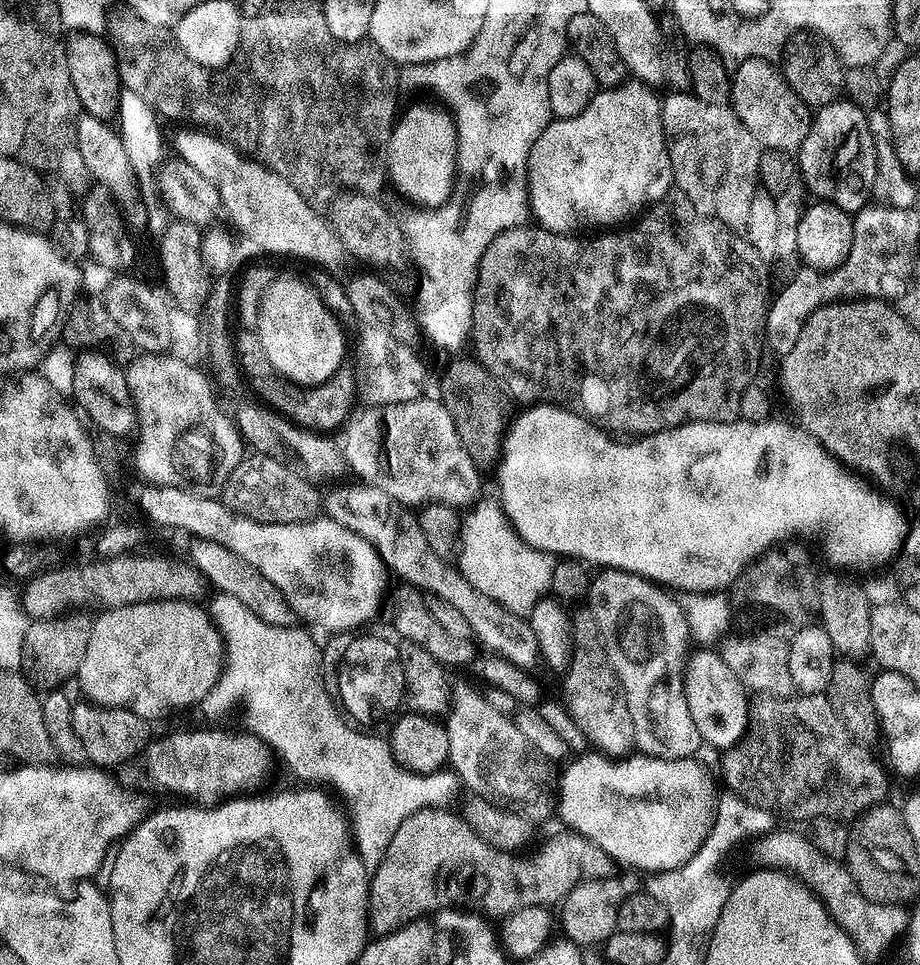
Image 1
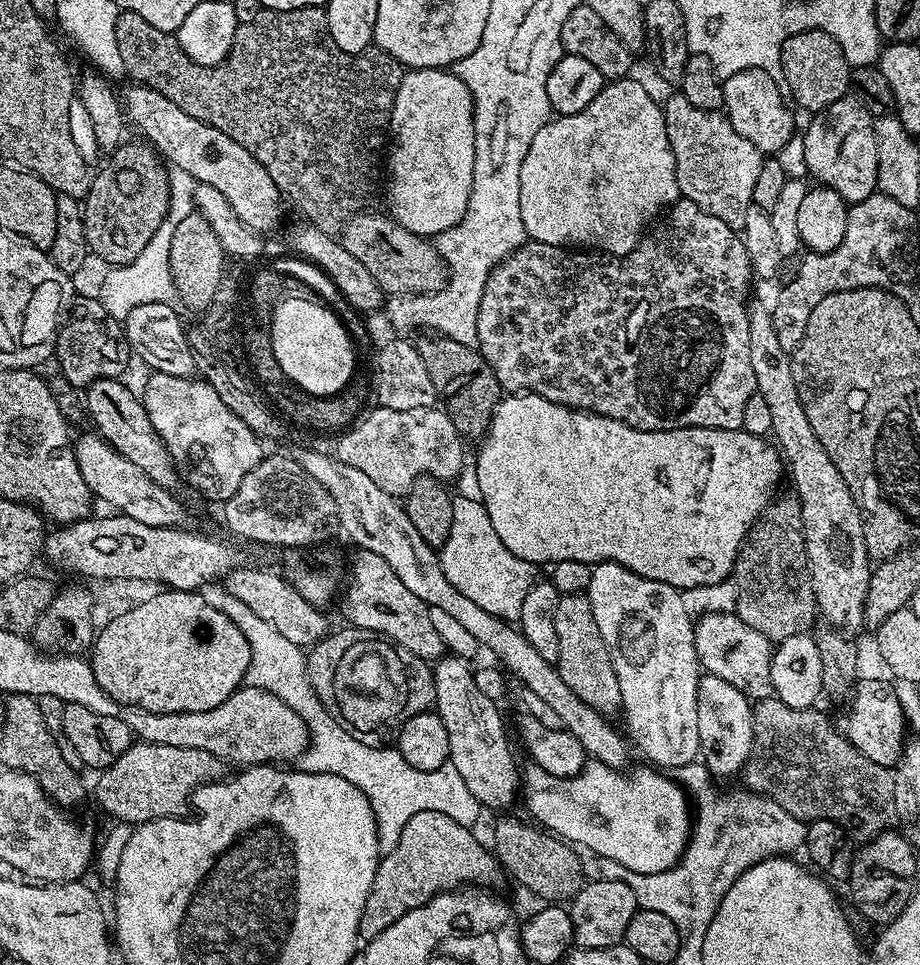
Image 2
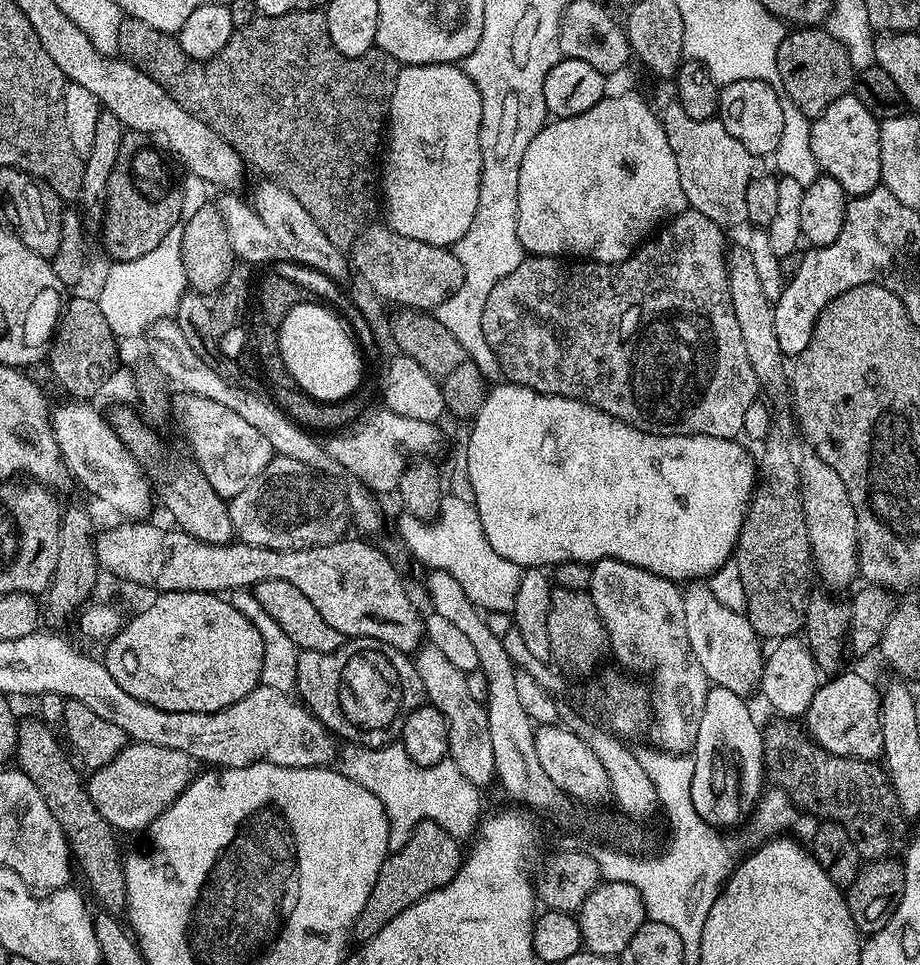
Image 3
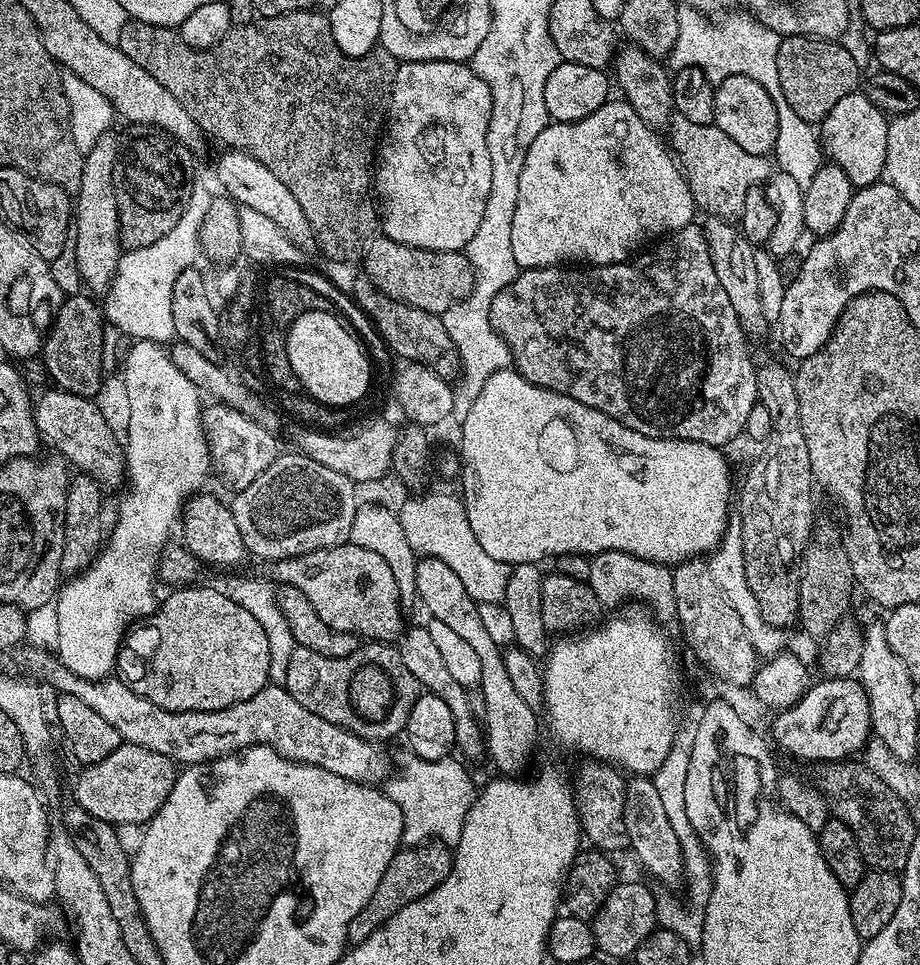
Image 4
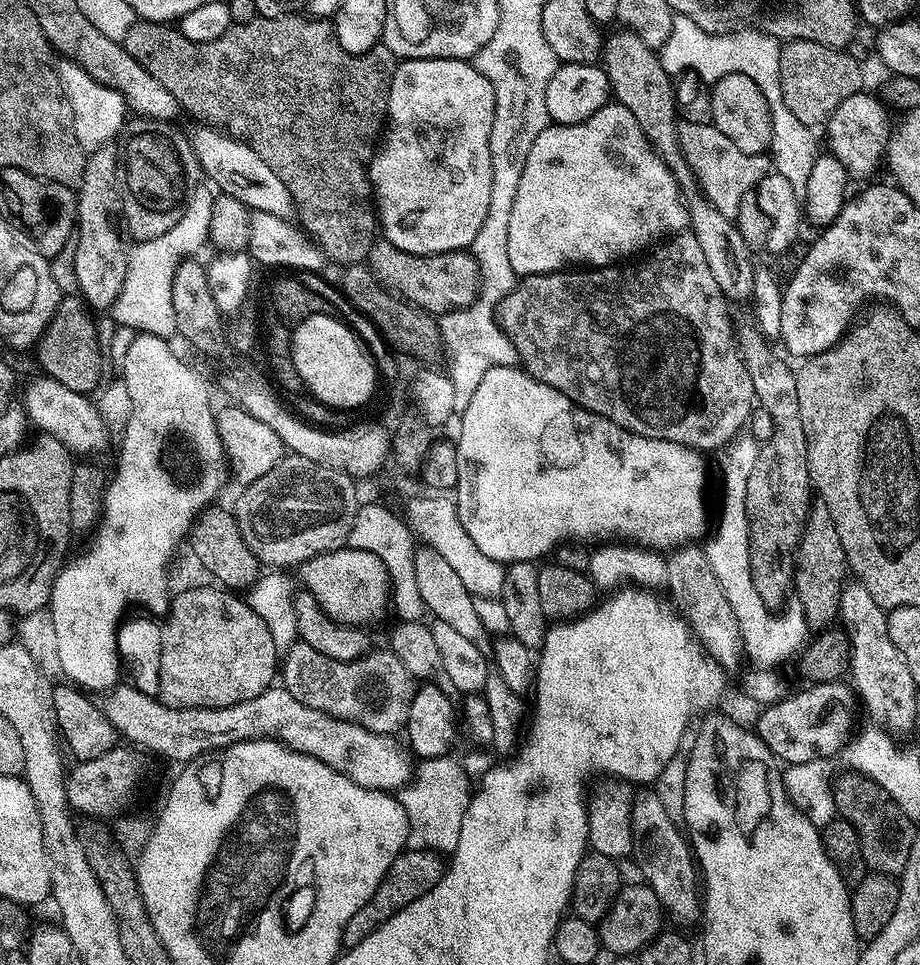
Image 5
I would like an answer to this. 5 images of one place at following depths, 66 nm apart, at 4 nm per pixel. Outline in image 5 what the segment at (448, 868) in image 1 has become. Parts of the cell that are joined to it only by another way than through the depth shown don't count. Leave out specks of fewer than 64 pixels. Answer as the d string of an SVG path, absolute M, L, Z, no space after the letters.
M405 850L398 858L394 858L390 870L386 870L386 878L382 878L378 890L374 890L370 902L366 902L366 906L362 906L362 910L358 910L358 914L354 914L350 922L346 922L346 930L342 930L343 947L349 949L358 946L358 942L370 938L370 934L374 934L374 930L378 930L382 922L394 918L398 910L410 906L410 902L422 898L422 894L430 891L444 873L445 865L442 860L440 864L440 860L441 857L437 853L427 850Z

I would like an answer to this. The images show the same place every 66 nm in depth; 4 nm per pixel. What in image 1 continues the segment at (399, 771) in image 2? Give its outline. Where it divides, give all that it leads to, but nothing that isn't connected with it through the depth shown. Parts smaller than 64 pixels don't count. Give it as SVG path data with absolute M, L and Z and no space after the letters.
M225 592L213 595L212 604L207 605L208 614L216 622L226 645L226 665L221 673L220 681L205 698L202 711L208 716L220 716L228 712L239 700L244 700L248 707L248 716L252 719L255 735L259 736L277 757L288 763L288 768L297 776L297 781L311 782L316 786L333 784L346 799L352 803L356 811L354 816L354 843L369 870L374 870L382 862L386 854L386 846L390 846L390 838L410 818L410 814L418 814L418 810L427 808L448 808L451 800L459 792L462 785L455 772L441 770L423 776L421 772L411 772L401 766L394 758L391 743L380 736L367 736L367 731L357 730L342 715L332 695L324 687L324 677L320 670L321 649L312 641L311 631L302 632L297 626L272 626L262 622L254 610L246 610L238 598L230 598Z

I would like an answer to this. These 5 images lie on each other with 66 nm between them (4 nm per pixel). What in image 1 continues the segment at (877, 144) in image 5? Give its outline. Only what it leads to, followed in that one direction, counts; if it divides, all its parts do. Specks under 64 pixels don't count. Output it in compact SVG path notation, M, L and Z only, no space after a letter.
M847 98L815 109L812 125L798 149L798 176L805 189L817 201L838 206L855 214L868 207L873 199L876 173L874 138L870 134L868 112Z

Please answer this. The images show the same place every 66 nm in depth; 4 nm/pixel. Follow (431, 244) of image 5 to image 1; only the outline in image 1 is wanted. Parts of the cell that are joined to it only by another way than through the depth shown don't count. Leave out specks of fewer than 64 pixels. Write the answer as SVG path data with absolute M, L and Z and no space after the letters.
M412 104L408 109L406 108L407 107L399 113L396 123L392 125L392 137L388 143L388 174L390 177L390 184L393 184L393 186L396 187L410 203L416 204L412 206L419 206L424 210L435 210L453 199L454 192L452 192L452 187L455 189L458 184L458 141L456 138L456 118L447 107L444 107L445 109L439 108L436 104Z

